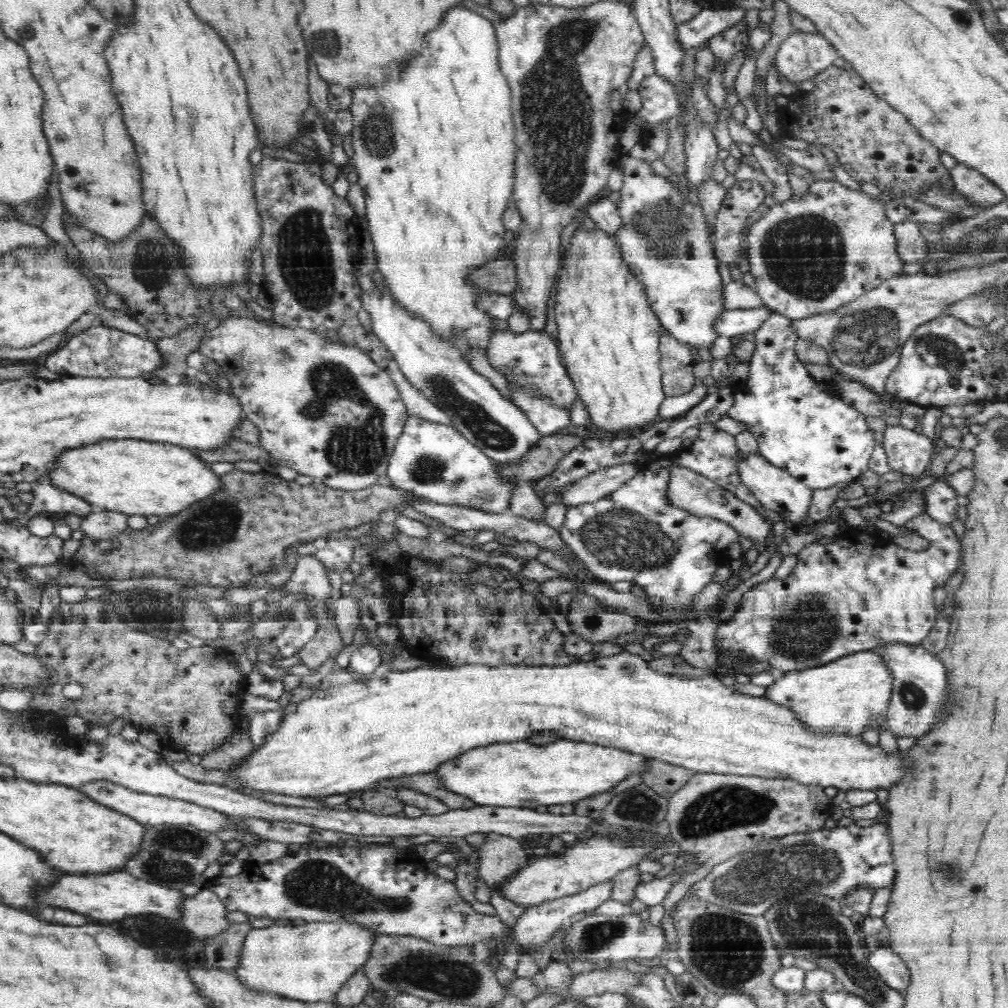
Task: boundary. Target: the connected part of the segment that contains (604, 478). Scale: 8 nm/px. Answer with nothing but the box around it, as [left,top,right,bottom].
[563,462,641,507]

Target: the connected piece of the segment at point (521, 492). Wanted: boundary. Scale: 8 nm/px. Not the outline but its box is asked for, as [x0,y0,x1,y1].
[509,482,547,525]

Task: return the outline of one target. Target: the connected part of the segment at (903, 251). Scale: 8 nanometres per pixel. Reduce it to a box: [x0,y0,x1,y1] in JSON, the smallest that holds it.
[895,221,932,262]

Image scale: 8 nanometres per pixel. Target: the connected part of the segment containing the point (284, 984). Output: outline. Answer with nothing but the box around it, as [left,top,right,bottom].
[236,918,382,1003]

